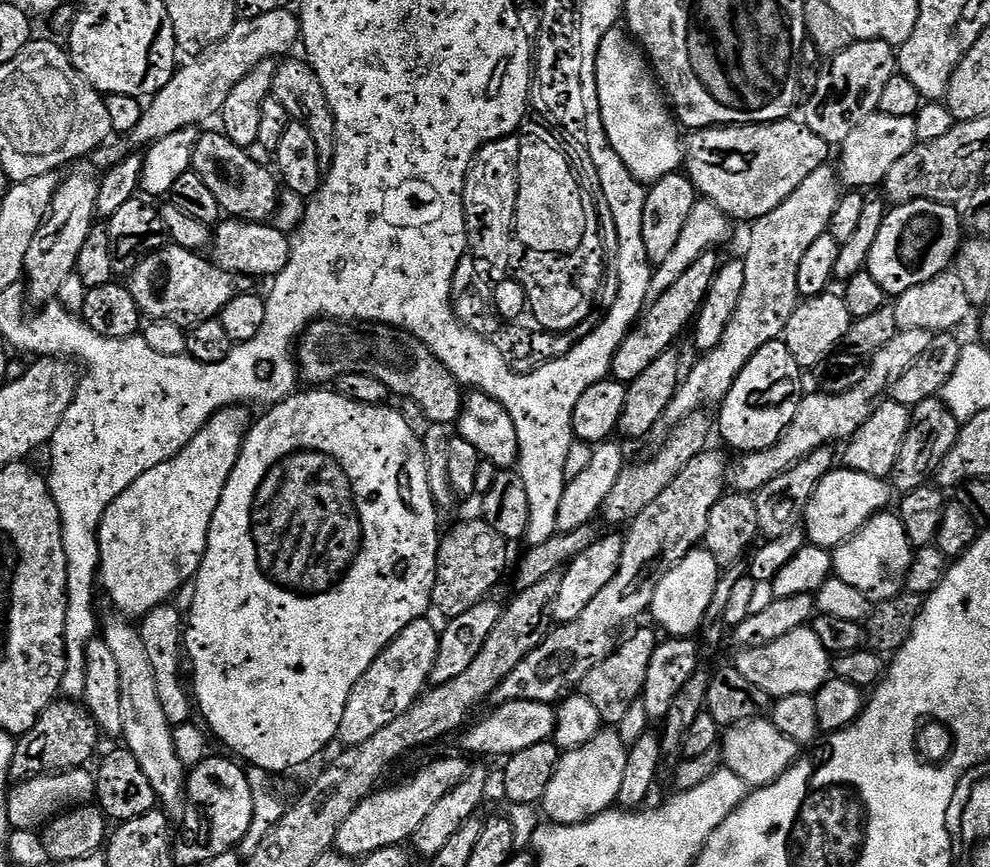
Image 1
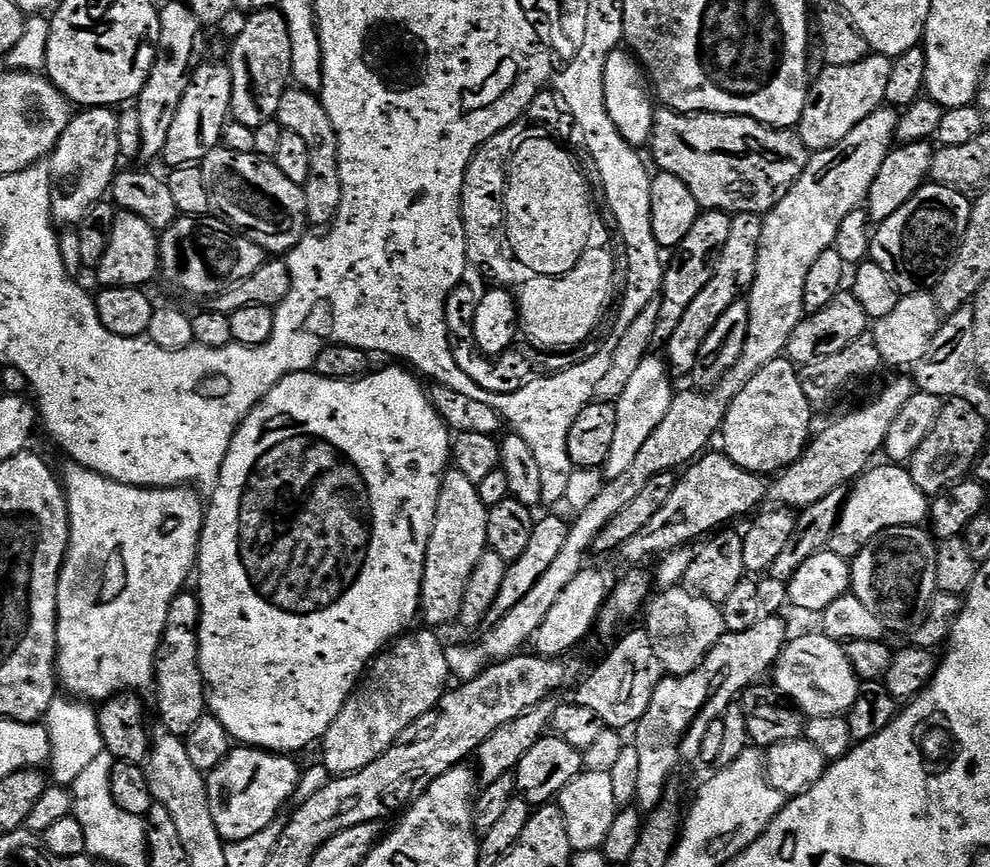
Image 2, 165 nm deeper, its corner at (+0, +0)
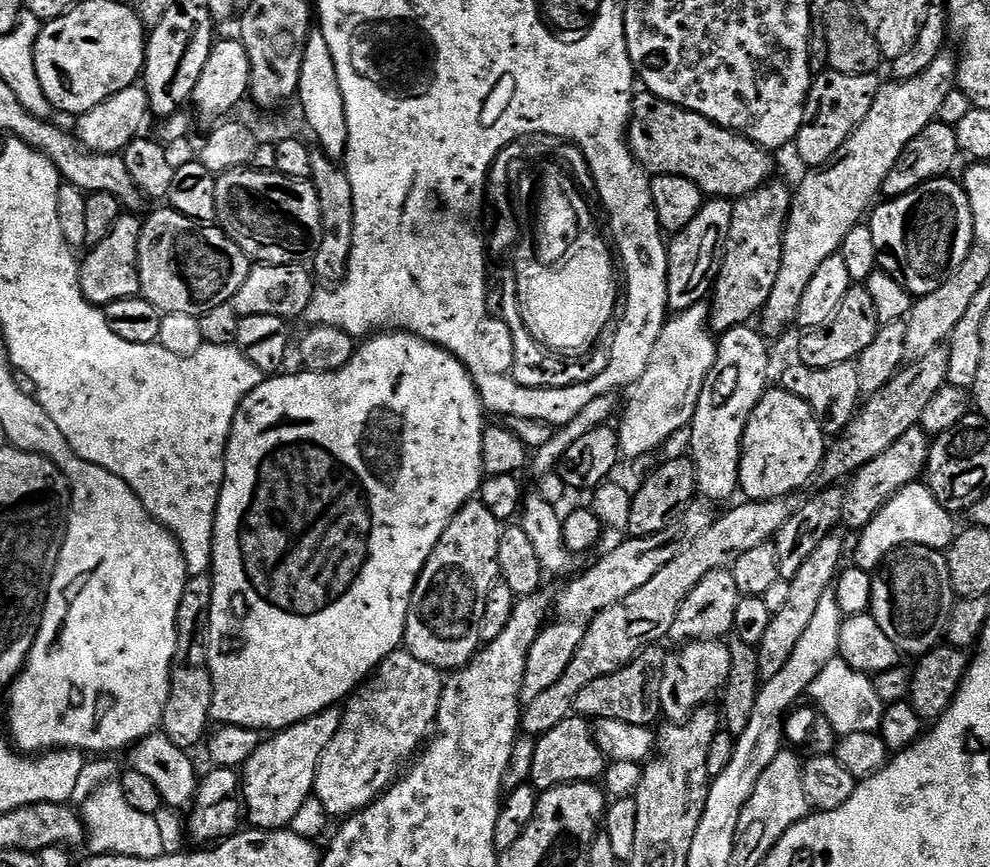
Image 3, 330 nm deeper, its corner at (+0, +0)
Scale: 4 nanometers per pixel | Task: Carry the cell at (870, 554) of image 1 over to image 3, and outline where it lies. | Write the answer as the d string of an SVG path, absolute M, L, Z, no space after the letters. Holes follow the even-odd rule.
M902 546L880 563L872 578L870 614L878 626L882 626L886 638L890 638L901 653L908 655L909 652L912 658L932 651L945 639L953 603L947 555L930 546Z

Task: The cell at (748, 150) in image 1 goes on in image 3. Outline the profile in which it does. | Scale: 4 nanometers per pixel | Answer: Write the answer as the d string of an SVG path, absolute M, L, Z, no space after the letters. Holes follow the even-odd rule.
M640 90L632 97L632 118L628 122L628 145L636 160L649 173L662 176L681 176L694 182L708 198L739 198L758 190L763 184L773 179L773 153L756 144L747 136L723 128L710 122L702 114L689 112L688 109L678 106L674 102L666 102L647 90Z

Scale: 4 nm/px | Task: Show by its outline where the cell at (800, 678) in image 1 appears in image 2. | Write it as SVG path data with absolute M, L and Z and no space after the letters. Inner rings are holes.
M813 630L809 636L800 636L797 640L796 637L789 639L782 654L776 659L775 676L776 691L808 718L847 713L848 709L854 706L854 698L858 698L861 685L846 658L844 644L839 640L831 640L819 630Z

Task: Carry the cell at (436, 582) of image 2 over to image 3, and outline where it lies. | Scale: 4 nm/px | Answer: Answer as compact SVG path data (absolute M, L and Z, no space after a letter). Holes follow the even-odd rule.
M479 498L466 501L458 514L450 518L450 524L446 530L442 530L442 538L438 538L438 546L430 554L422 574L412 591L410 598L410 610L404 623L403 647L414 658L422 658L430 666L441 670L455 670L464 668L472 661L481 647L480 619L482 610L486 610L486 594L490 586L500 579L500 567L498 566L498 538L502 522L482 506Z

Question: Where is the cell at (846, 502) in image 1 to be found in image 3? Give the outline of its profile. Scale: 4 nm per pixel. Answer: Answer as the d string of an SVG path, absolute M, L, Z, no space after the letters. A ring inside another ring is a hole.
M917 482L906 486L898 490L898 494L894 494L890 502L882 506L882 510L878 510L876 517L866 527L859 529L860 541L856 544L855 567L875 573L890 553L907 544L921 544L937 550L947 550L958 531L958 524L952 520L955 520L953 513L942 507L938 498L934 498L927 483Z

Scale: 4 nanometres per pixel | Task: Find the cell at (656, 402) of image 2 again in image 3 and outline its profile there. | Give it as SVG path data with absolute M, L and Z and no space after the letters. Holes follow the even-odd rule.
M707 303L695 304L690 310L675 313L663 326L647 368L633 385L630 400L625 410L623 407L622 420L616 428L621 455L625 459L650 453L678 430L691 425L699 395L716 357L717 341L708 323L709 311Z

